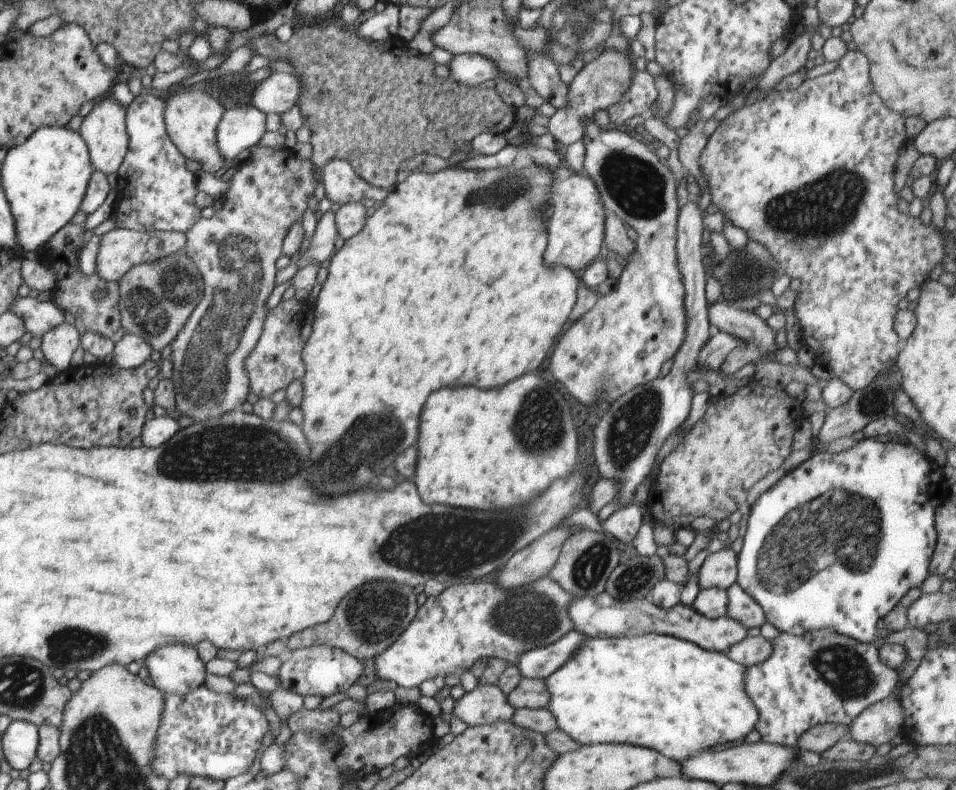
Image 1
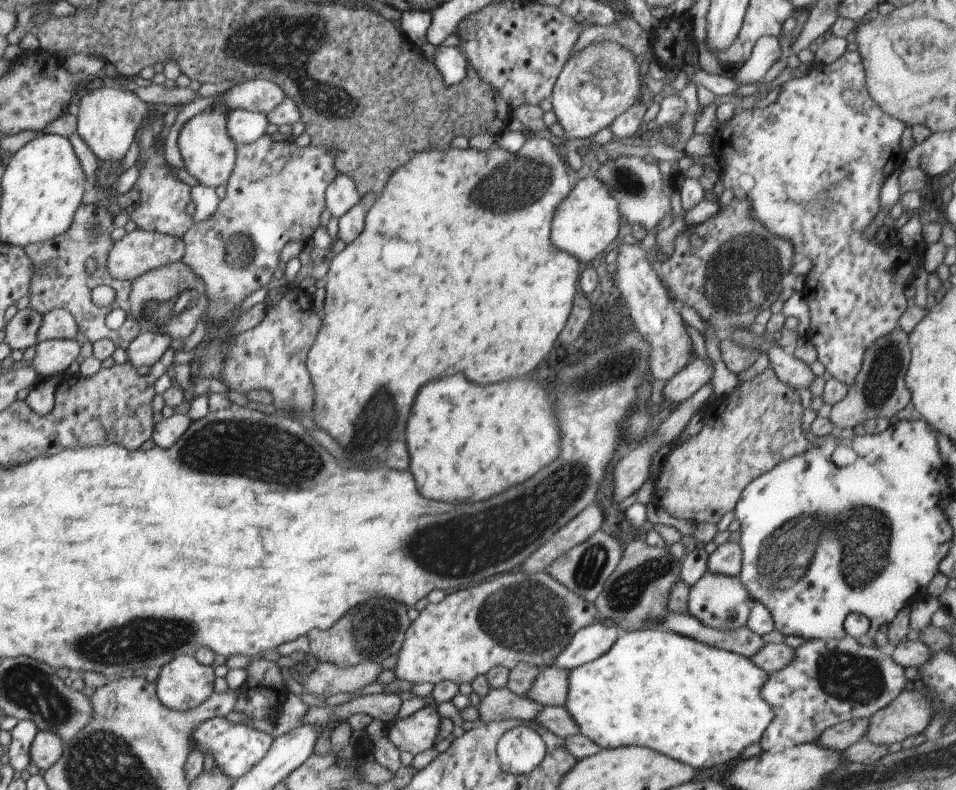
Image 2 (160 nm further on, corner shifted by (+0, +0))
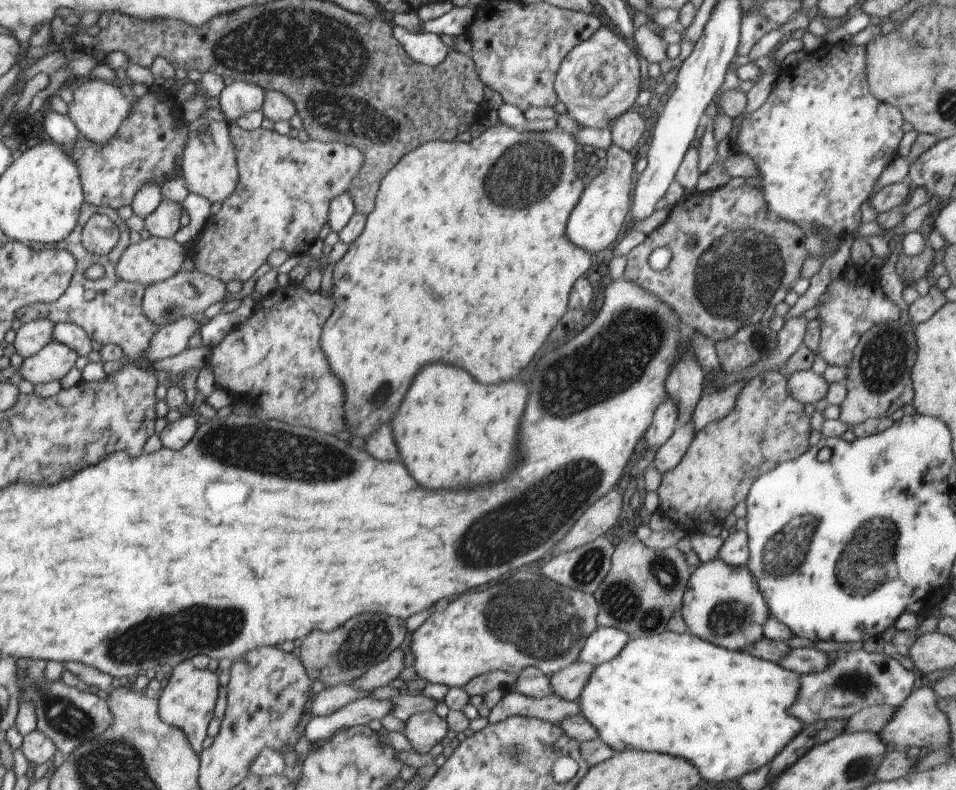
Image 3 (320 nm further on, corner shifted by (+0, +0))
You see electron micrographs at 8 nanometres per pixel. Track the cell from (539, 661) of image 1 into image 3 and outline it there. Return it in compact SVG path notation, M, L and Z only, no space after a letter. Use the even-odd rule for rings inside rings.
M598 627L585 642L585 647L579 652L579 660L585 663L592 664L593 667L599 664L608 662L613 658L616 658L620 651L628 644L628 641L632 639L627 632L614 627Z

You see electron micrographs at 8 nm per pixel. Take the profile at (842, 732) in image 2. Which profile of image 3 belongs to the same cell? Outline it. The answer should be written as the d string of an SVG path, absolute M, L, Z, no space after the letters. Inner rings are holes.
M887 704L863 708L849 718L844 732L870 731L880 734L896 711L897 707L891 707Z

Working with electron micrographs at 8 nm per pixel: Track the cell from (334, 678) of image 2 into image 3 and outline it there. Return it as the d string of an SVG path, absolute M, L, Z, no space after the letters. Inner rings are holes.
M401 649L393 650L385 661L368 669L361 677L355 680L352 688L374 691L380 686L388 686L398 677L404 668L404 652Z

